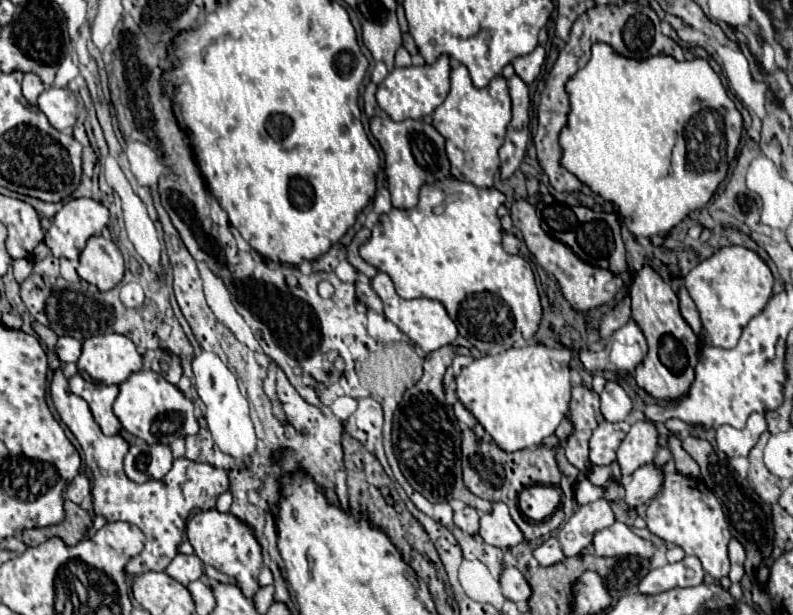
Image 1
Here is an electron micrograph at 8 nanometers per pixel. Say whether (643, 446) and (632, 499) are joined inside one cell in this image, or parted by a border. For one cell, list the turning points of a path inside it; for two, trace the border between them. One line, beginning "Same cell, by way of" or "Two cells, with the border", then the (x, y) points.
Two cells, with the border (623, 478), (632, 475), (632, 472), (651, 462), (659, 446)

